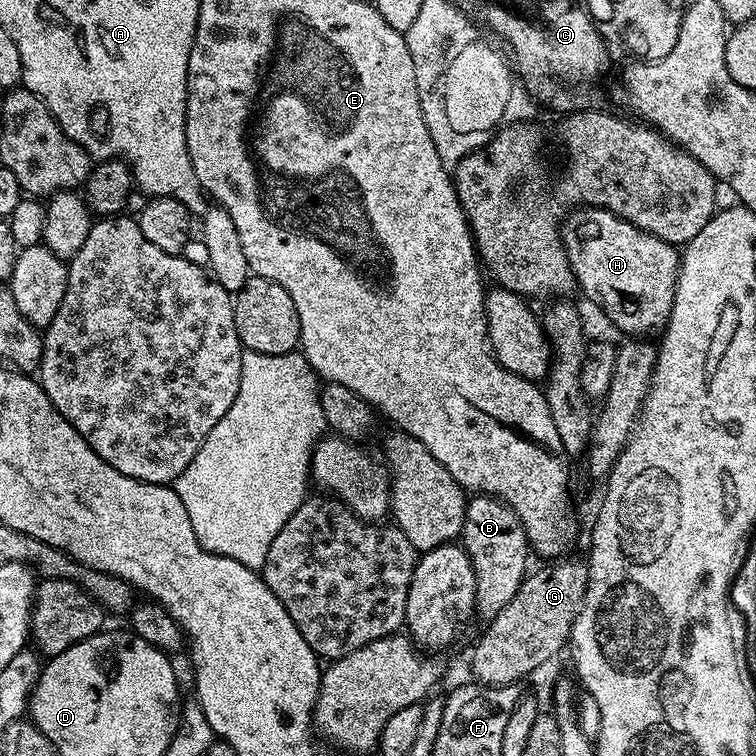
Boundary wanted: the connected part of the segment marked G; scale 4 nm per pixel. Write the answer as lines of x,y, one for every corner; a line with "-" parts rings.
556,558
545,568
529,571
524,577
522,586
506,606
487,623
488,629
480,636
476,649
472,652
472,672
475,683
490,688
501,688
504,684
519,685
523,676
531,674
535,668
543,666
547,660
552,660
560,651
565,651
566,645
572,639
572,627
584,605
588,589
588,566
583,559
568,560

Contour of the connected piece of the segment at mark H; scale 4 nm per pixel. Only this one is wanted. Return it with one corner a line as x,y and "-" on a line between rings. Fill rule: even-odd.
581,207
565,219
562,229
564,249
576,275
579,291
596,308
604,311
604,316
628,338
644,338
657,328
663,329
674,306
674,294
680,274
681,253
677,245
668,244
654,234
644,232
638,226
618,218
604,208

